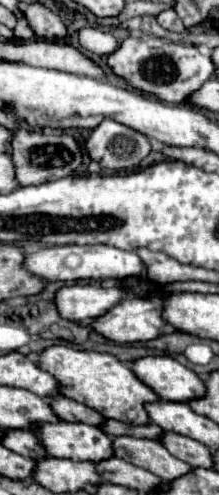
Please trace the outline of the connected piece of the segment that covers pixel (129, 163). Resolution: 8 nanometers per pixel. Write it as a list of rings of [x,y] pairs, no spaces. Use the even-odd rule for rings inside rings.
[[[103,120],[87,138],[85,148],[103,168],[131,170],[151,152],[151,142],[137,130],[113,120]]]

